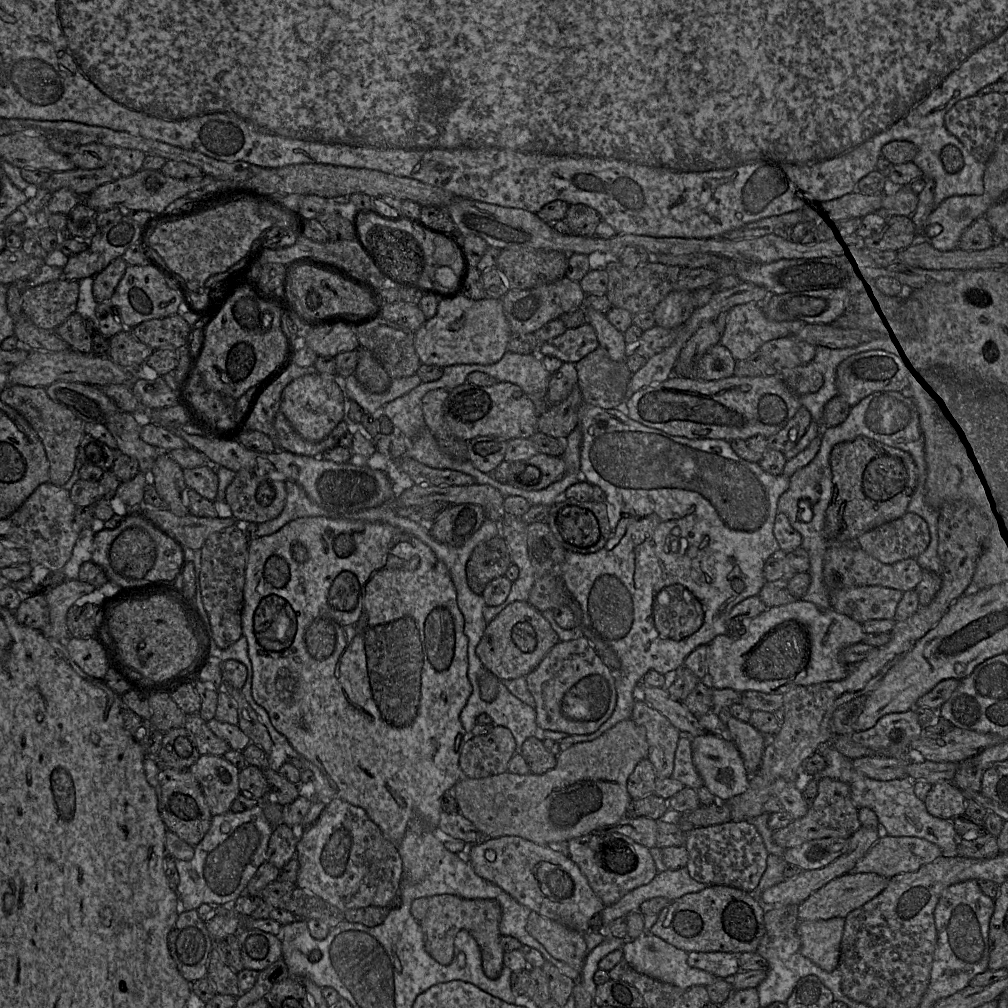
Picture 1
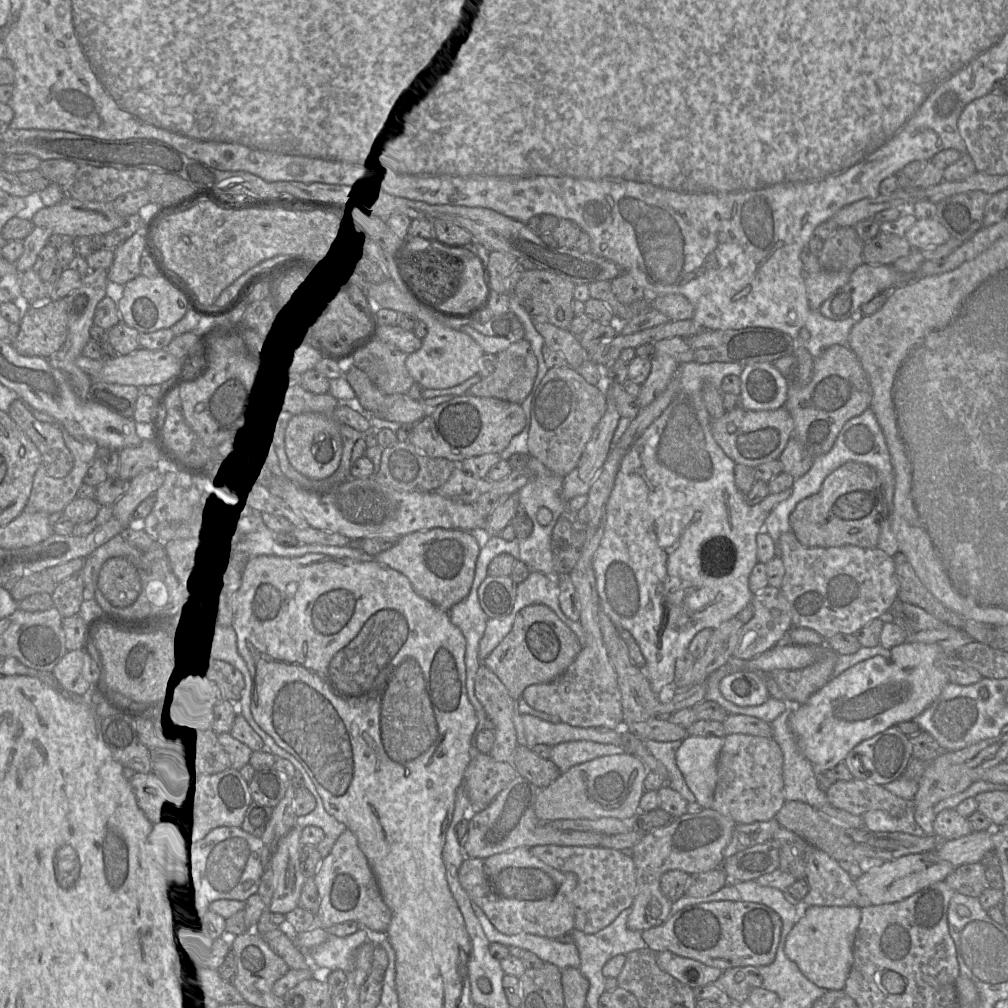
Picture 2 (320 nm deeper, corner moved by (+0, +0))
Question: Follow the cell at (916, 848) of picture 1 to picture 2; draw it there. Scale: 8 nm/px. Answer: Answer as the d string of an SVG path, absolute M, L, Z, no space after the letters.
M972 831L963 837L942 841L933 851L955 867L980 862L984 854L994 850L992 831Z

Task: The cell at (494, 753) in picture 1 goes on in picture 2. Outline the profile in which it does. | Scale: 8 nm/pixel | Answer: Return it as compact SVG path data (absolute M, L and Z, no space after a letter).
M481 663L475 675L474 693L494 724L493 732L495 734L495 740L489 755L499 762L511 761L513 752L518 746L516 730L513 723L516 700L510 696L508 689L498 676L483 663Z

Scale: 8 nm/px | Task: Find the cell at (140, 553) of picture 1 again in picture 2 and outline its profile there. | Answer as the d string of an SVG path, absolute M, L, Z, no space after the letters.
M111 558L100 570L97 588L112 606L124 608L137 600L142 585L132 563L124 558Z

